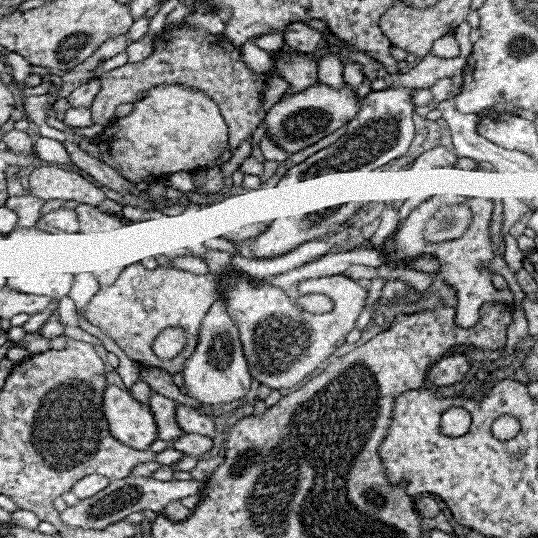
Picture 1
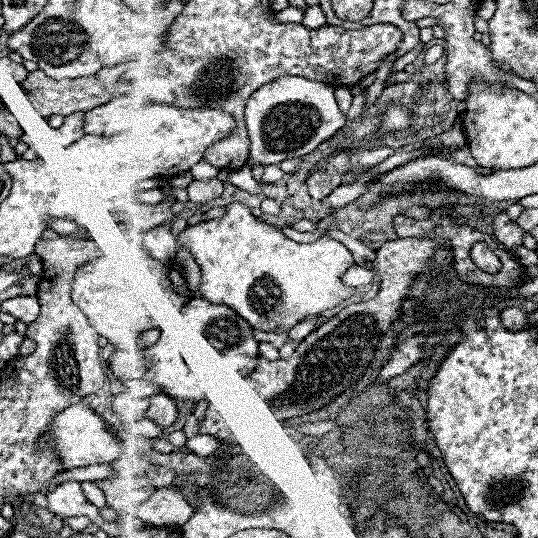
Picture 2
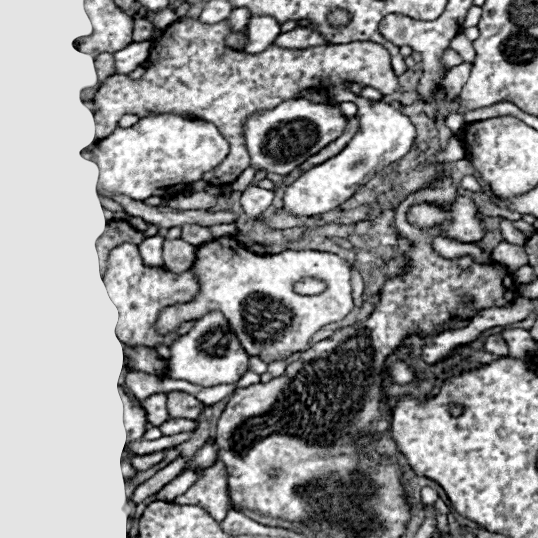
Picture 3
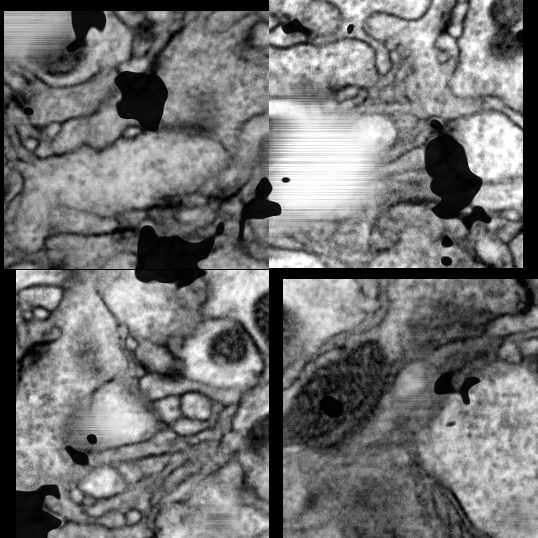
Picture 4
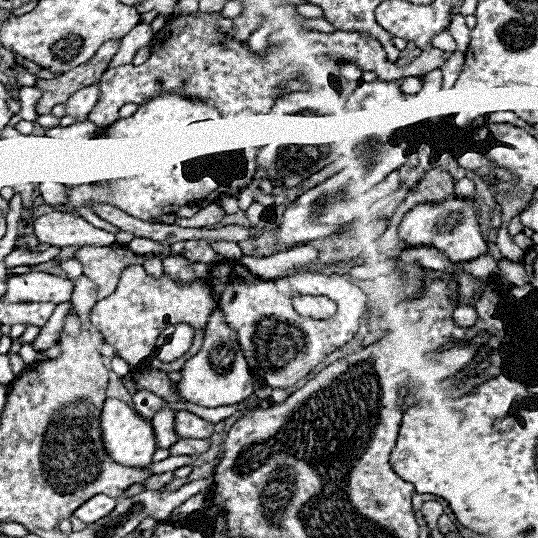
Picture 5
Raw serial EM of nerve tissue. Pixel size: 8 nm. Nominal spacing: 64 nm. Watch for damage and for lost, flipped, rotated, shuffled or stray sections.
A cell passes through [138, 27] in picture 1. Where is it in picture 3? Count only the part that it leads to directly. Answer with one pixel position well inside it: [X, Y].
[136, 54]

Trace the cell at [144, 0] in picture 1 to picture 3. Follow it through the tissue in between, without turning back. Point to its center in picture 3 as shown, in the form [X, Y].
[165, 19]

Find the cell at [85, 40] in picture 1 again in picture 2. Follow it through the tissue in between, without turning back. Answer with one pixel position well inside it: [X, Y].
[83, 31]

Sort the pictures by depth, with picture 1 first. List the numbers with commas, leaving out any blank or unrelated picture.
1, 5, 3, 4, 2

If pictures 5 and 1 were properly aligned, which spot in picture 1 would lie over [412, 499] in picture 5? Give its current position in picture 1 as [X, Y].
[409, 494]

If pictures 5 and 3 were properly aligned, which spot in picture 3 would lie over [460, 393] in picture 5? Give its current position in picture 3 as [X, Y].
[463, 382]

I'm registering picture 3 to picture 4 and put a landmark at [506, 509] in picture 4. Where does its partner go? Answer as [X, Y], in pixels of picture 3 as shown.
[493, 500]

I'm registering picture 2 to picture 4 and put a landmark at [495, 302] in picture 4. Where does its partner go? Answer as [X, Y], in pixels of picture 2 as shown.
[492, 277]

